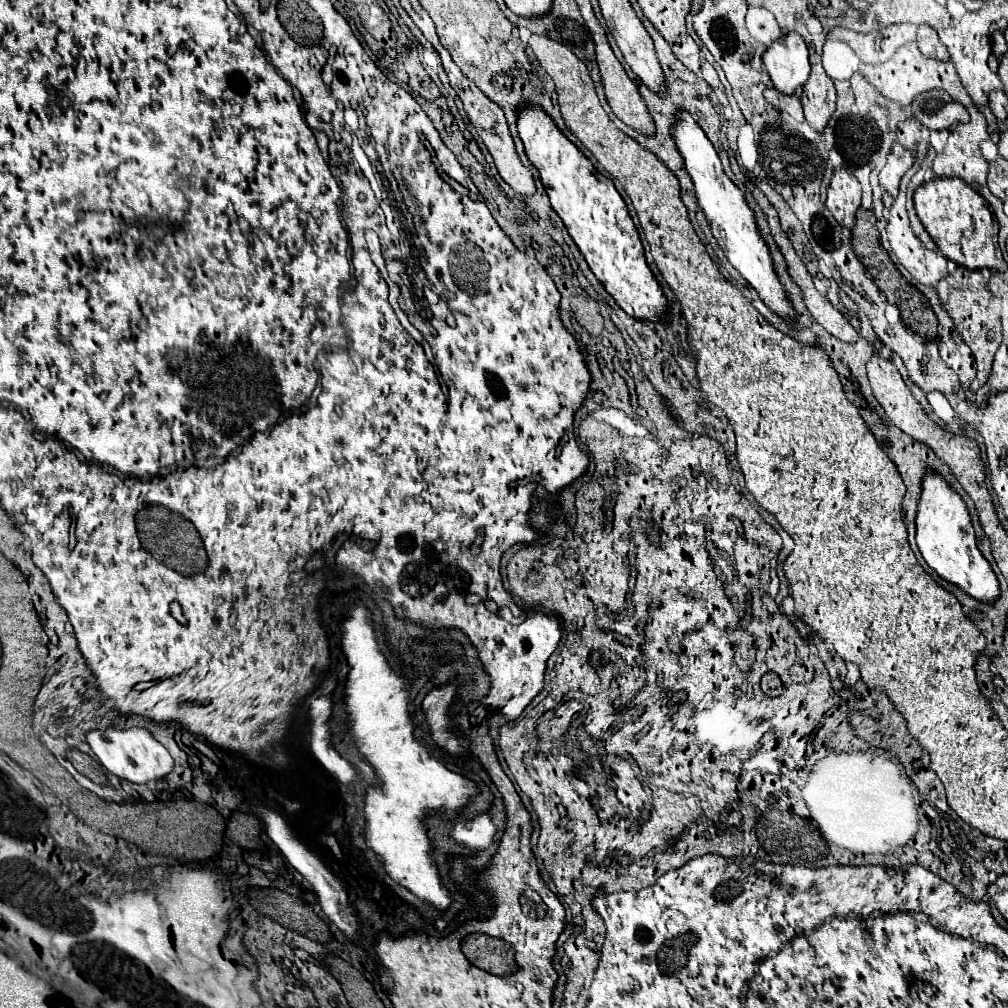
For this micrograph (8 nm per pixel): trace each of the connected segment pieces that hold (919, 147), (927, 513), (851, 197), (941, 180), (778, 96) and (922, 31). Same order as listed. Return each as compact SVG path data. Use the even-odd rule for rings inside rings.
M910 117L898 125L896 137L906 149L912 149L916 153L930 149L930 141L928 141L930 131L928 131L928 127L922 127L922 123L918 123L918 119L914 119L914 117Z
M926 473L922 481L922 499L916 517L916 545L928 567L934 569L940 579L956 585L972 599L992 605L1000 597L998 579L976 547L976 535L964 501L940 475L934 473Z
M846 167L834 169L830 187L828 187L826 207L830 209L830 213L836 217L840 225L846 225L846 227L854 225L856 211L860 207L860 195L862 195L860 183L854 177L854 173L848 171Z
M936 177L922 183L914 193L916 213L938 245L938 249L956 265L968 269L998 269L1006 271L1006 261L998 247L998 223L988 209L988 203L972 187L958 177Z
M766 87L766 89L764 89L764 97L766 97L768 103L772 103L772 105L778 107L780 111L792 115L796 121L804 121L802 105L800 105L800 99L798 99L796 95L782 95L778 89Z
M920 25L920 27L918 27L916 43L918 43L922 55L926 55L926 57L940 59L940 61L948 61L948 59L950 59L948 51L946 51L946 45L940 43L938 33L936 33L930 25Z

